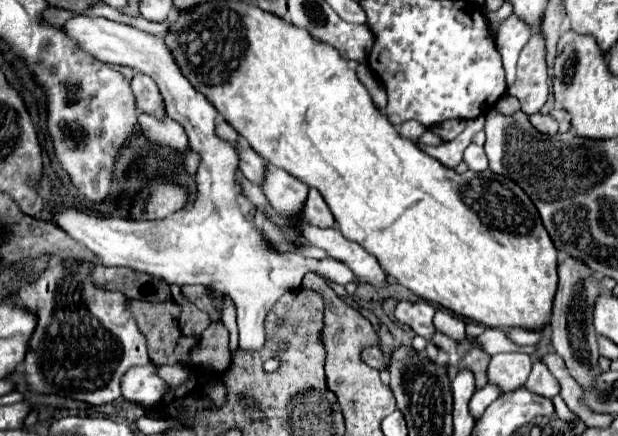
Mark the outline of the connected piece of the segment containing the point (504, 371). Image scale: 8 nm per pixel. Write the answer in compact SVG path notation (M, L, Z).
M498 353L488 367L488 381L502 387L504 393L522 387L532 371L532 357L526 353Z

